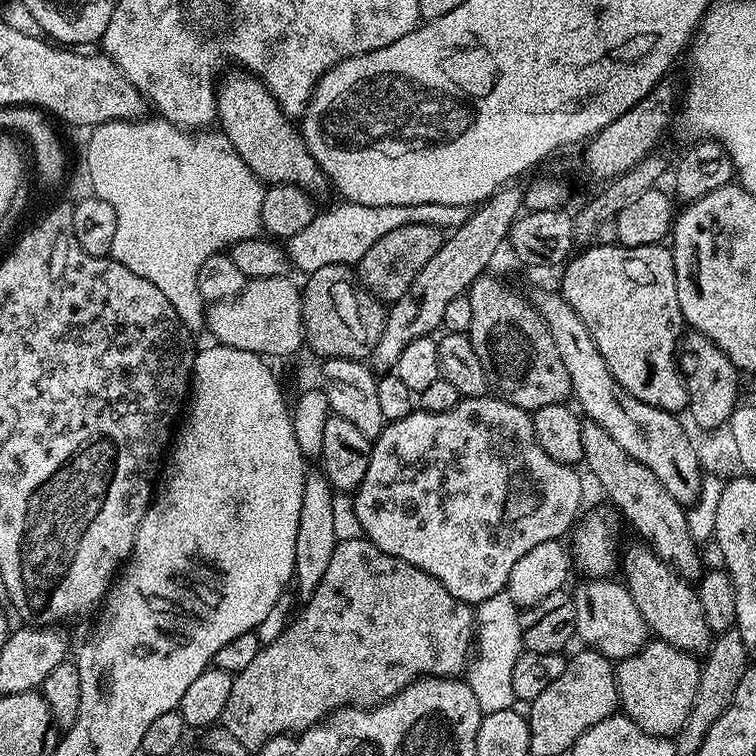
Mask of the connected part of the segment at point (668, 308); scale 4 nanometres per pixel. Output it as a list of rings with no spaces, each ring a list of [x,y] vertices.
[[[596,242],[577,251],[562,271],[558,291],[582,318],[618,386],[658,410],[683,413],[688,391],[678,367],[678,345],[686,325],[678,306],[671,247],[659,243],[626,248],[619,242]]]

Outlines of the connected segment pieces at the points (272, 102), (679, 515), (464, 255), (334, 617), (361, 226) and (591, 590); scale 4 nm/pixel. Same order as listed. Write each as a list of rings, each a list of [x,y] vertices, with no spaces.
[[[243,70],[232,71],[236,72],[228,77],[225,75],[216,90],[216,120],[219,131],[232,144],[242,162],[246,162],[265,185],[296,184],[316,198],[329,191],[328,176],[316,165],[310,150],[304,145],[303,135],[284,115],[280,103],[273,98],[263,80]]]
[[[584,422],[581,423],[580,433],[583,463],[588,464],[601,490],[612,499],[611,507],[636,527],[637,534],[641,536],[637,537],[647,542],[660,559],[669,561],[681,578],[689,582],[699,581],[706,571],[706,565],[700,557],[701,545],[690,534],[685,505],[671,496],[670,490],[658,482],[658,477],[645,464],[630,458],[630,454],[626,454],[626,450],[622,450],[622,446],[618,446],[618,442],[614,442],[614,438],[610,438],[602,426]]]
[[[505,186],[495,192],[485,203],[479,205],[467,218],[466,222],[456,224],[453,232],[445,239],[444,244],[422,266],[418,278],[410,282],[410,290],[400,300],[391,301],[384,318],[382,338],[378,338],[378,346],[374,346],[370,364],[377,373],[384,374],[395,369],[398,354],[414,342],[414,338],[433,335],[441,327],[443,314],[450,300],[455,296],[467,293],[468,287],[479,276],[485,275],[496,256],[496,251],[505,247],[512,222],[521,215],[526,204],[526,196],[516,186]]]
[[[366,538],[337,543],[322,582],[305,604],[292,625],[232,677],[222,726],[242,746],[258,750],[271,736],[305,732],[345,706],[383,704],[421,676],[459,677],[470,663],[476,638],[473,605],[456,600],[438,578],[378,550]]]
[[[339,202],[333,208],[317,211],[315,218],[306,226],[306,230],[298,230],[287,241],[286,256],[296,268],[301,268],[304,274],[314,270],[322,270],[322,266],[334,266],[335,264],[347,264],[354,266],[390,230],[398,230],[398,226],[418,224],[433,219],[433,205],[419,204],[418,206],[362,206]]]
[[[592,578],[585,588],[575,589],[576,636],[581,645],[593,652],[600,652],[610,661],[619,662],[638,654],[650,639],[650,629],[642,610],[634,606],[627,587],[619,579]]]

